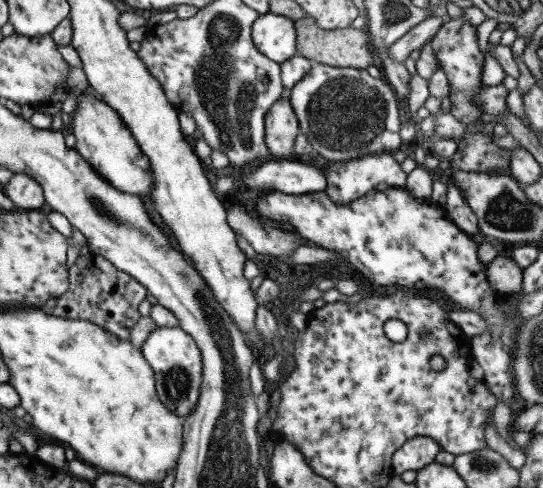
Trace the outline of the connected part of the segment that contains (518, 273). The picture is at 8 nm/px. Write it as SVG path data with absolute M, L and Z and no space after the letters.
M497 255L487 264L488 283L499 294L515 295L522 290L523 269L509 257Z

